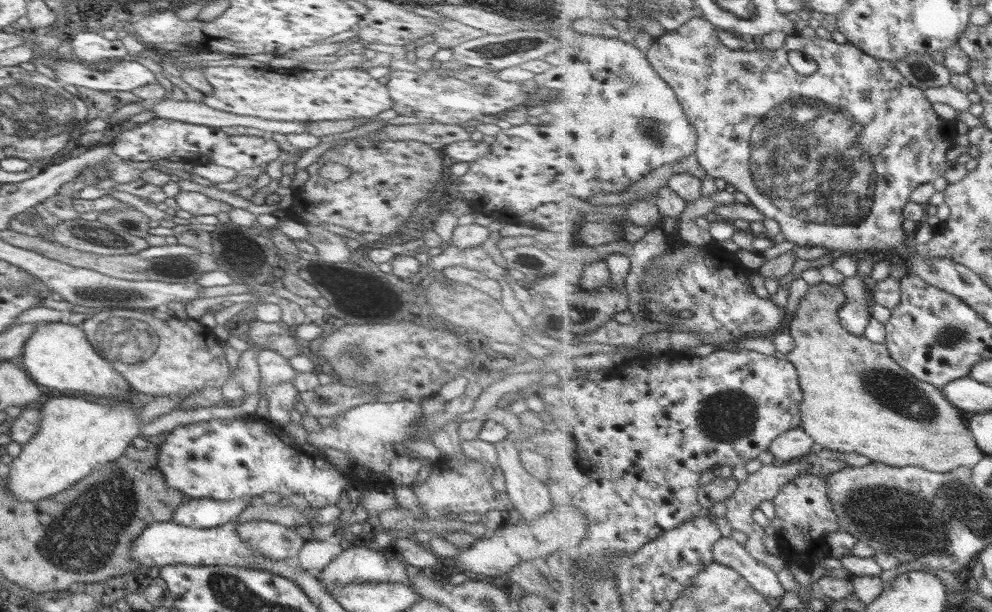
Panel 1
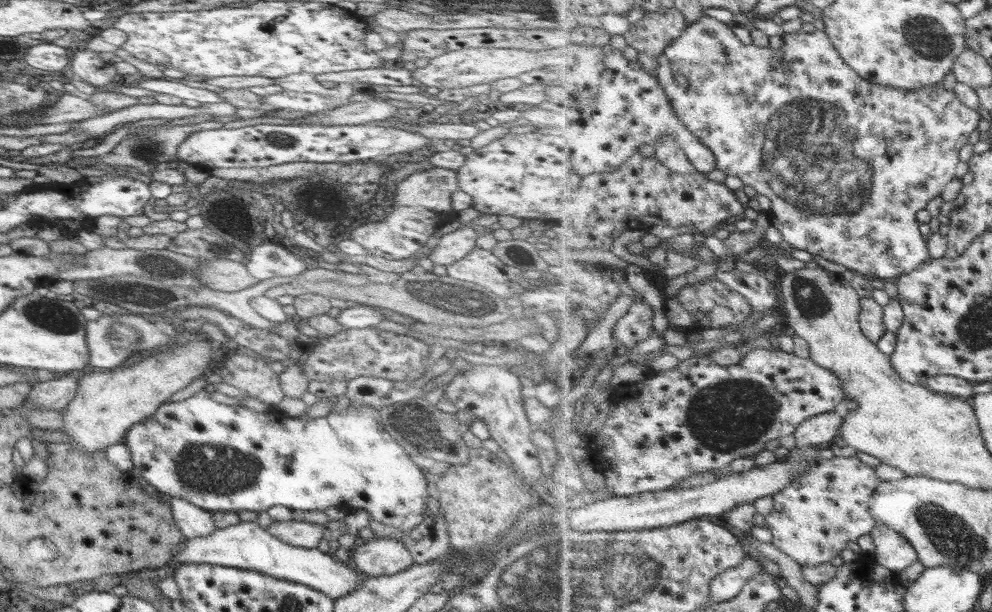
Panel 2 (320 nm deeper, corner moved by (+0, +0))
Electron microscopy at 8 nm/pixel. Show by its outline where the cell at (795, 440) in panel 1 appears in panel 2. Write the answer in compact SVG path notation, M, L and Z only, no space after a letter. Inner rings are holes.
M840 409L833 410L828 413L823 413L802 422L793 437L795 447L797 449L822 445L827 446L835 440L837 436L841 436L841 427L843 426L844 418Z

